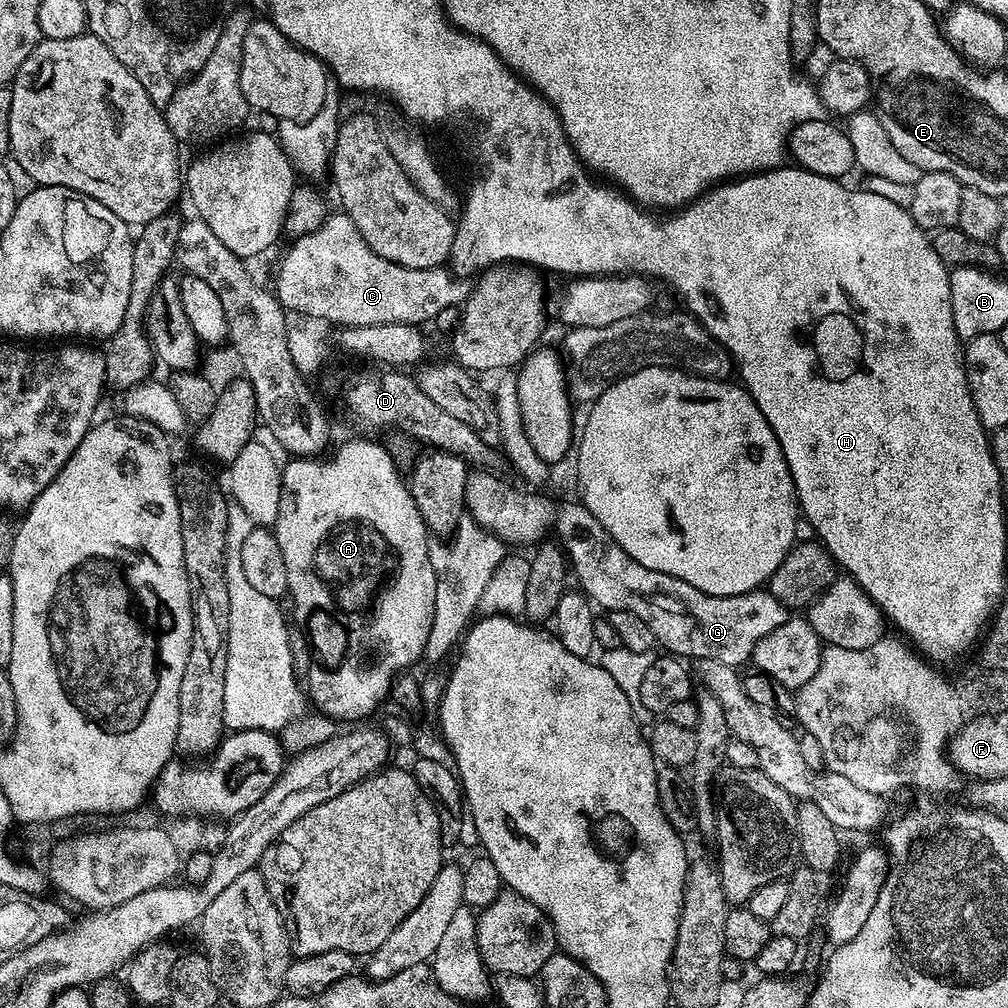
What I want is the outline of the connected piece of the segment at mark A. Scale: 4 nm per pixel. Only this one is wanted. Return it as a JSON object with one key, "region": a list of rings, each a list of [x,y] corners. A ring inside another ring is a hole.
{"region":[[[348,440],[336,453],[333,454],[329,460],[324,460],[325,458],[292,458],[289,459],[288,463],[283,465],[282,473],[283,480],[281,482],[281,504],[280,509],[278,510],[277,520],[274,525],[274,533],[276,540],[280,547],[282,548],[282,555],[285,558],[286,562],[286,578],[288,579],[288,591],[287,595],[292,596],[292,604],[296,607],[296,620],[298,623],[304,627],[304,636],[308,639],[308,644],[312,647],[312,661],[308,664],[308,684],[306,680],[306,696],[310,701],[311,707],[312,704],[321,715],[330,716],[333,720],[339,722],[345,722],[345,720],[356,720],[352,722],[360,722],[363,716],[368,716],[376,707],[379,706],[383,700],[387,701],[389,699],[391,690],[392,690],[392,681],[396,679],[397,675],[403,673],[405,670],[411,669],[408,668],[416,659],[420,660],[424,655],[424,646],[426,640],[430,633],[431,628],[431,618],[434,612],[434,594],[435,594],[435,576],[434,572],[431,570],[431,562],[428,557],[428,550],[430,545],[430,533],[426,525],[424,525],[424,519],[422,514],[418,514],[418,506],[414,502],[412,497],[411,487],[406,483],[405,477],[404,480],[400,477],[400,472],[396,469],[396,464],[392,461],[391,456],[388,454],[387,450],[383,448],[380,444],[375,444],[372,440]]]}

